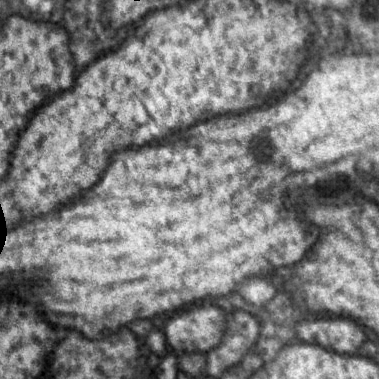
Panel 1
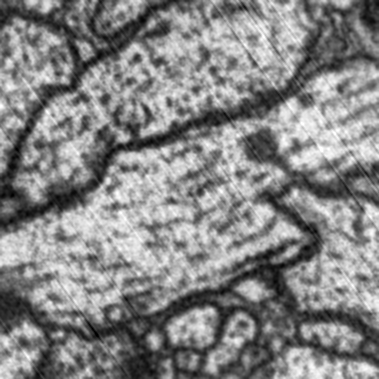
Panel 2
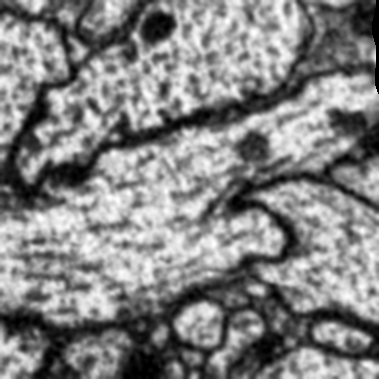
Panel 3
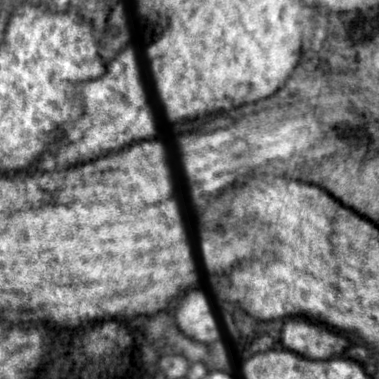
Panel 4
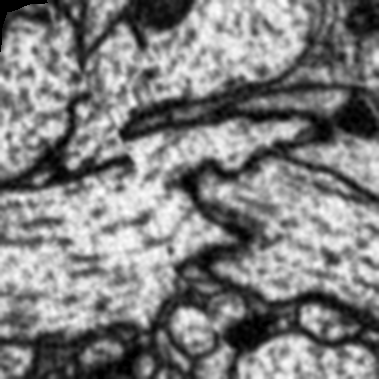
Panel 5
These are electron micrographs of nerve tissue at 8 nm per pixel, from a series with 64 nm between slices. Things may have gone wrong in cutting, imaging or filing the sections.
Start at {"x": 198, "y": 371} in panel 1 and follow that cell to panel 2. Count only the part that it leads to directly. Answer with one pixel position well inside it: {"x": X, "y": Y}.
{"x": 186, "y": 360}

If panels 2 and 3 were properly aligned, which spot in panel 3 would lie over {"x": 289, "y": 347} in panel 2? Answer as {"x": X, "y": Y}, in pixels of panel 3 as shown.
{"x": 298, "y": 348}

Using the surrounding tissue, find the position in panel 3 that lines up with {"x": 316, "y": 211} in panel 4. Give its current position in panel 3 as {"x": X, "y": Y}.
{"x": 330, "y": 204}

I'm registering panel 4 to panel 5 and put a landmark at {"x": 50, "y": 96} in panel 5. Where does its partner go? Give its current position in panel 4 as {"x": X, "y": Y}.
{"x": 62, "y": 80}

